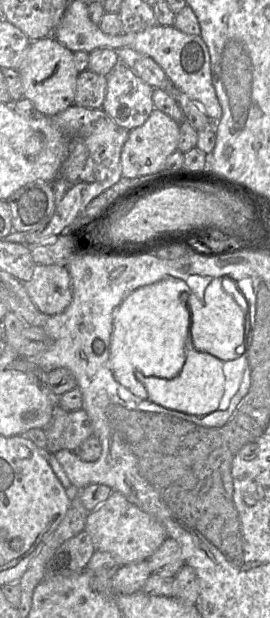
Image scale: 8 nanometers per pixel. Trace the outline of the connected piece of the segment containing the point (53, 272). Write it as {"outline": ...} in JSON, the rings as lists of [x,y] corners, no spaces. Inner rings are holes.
{"outline":[[[36,264],[31,279],[23,283],[43,316],[62,313],[72,302],[72,281],[65,265]]]}

